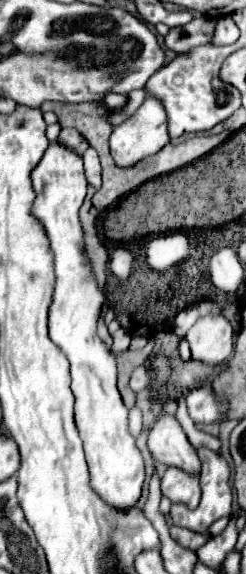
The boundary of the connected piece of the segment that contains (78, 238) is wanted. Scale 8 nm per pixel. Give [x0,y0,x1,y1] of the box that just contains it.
[32,140,144,510]

